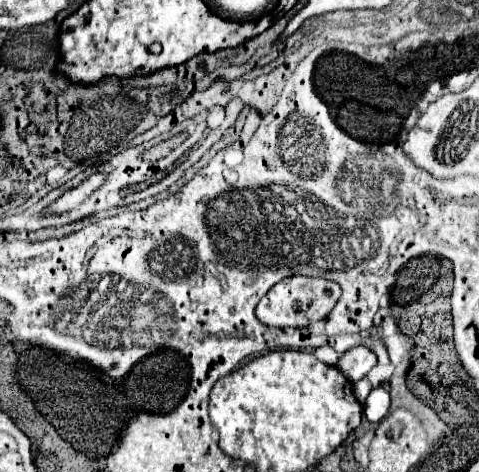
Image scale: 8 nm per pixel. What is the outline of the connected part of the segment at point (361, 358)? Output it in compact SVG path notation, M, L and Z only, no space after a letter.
M357 345L353 349L347 349L339 361L337 361L337 369L349 379L349 381L359 381L361 377L365 377L369 373L369 369L377 363L377 355L365 347L365 345Z

